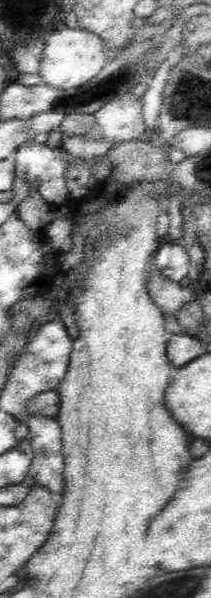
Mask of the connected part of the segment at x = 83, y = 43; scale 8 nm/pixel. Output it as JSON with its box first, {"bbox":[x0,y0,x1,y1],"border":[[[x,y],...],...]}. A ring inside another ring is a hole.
{"bbox":[38,27,109,89],"border":[[[80,27],[60,28],[45,40],[45,47],[40,56],[38,74],[42,77],[42,84],[54,89],[73,89],[92,80],[106,61],[109,54],[104,47],[104,41],[97,34],[88,32]]]}

